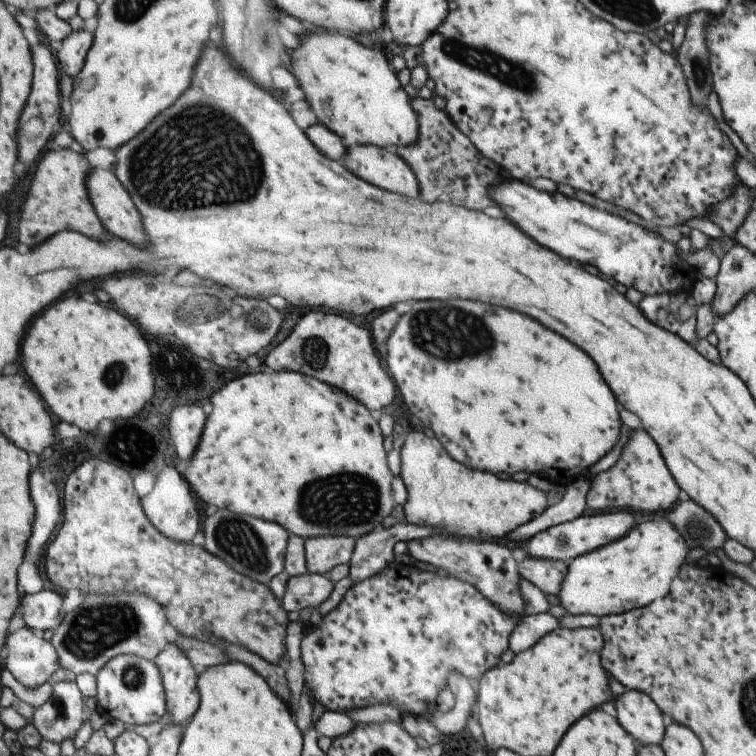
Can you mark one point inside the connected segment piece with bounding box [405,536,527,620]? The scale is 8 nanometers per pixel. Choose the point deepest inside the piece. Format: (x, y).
(491, 566)

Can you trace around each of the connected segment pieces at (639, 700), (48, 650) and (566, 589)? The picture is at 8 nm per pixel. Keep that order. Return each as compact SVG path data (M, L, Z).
M627 689L612 700L617 720L641 746L660 744L667 722L665 716L645 692Z
M27 625L9 636L7 648L6 667L23 686L36 688L49 683L49 678L61 668L55 646Z
M643 520L625 540L606 544L569 562L558 597L560 605L568 614L593 614L600 618L644 607L668 594L671 580L691 547L690 540L679 536L667 520Z

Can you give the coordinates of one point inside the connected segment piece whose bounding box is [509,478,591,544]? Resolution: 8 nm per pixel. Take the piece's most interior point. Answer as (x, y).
(572, 505)

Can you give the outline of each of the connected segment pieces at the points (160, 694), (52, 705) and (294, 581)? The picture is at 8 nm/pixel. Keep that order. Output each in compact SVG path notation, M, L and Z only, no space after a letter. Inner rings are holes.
M121 655L108 662L99 674L97 706L108 720L121 720L133 726L145 726L159 722L167 712L164 675L154 660L140 656Z
M75 680L51 684L53 686L52 695L42 706L35 708L33 723L47 742L60 746L65 739L73 740L75 734L79 732L79 728L83 726L83 722L85 722L83 710L86 706L83 702L84 694Z
M319 573L290 577L282 604L287 612L301 612L305 608L319 608L335 590L332 577Z

